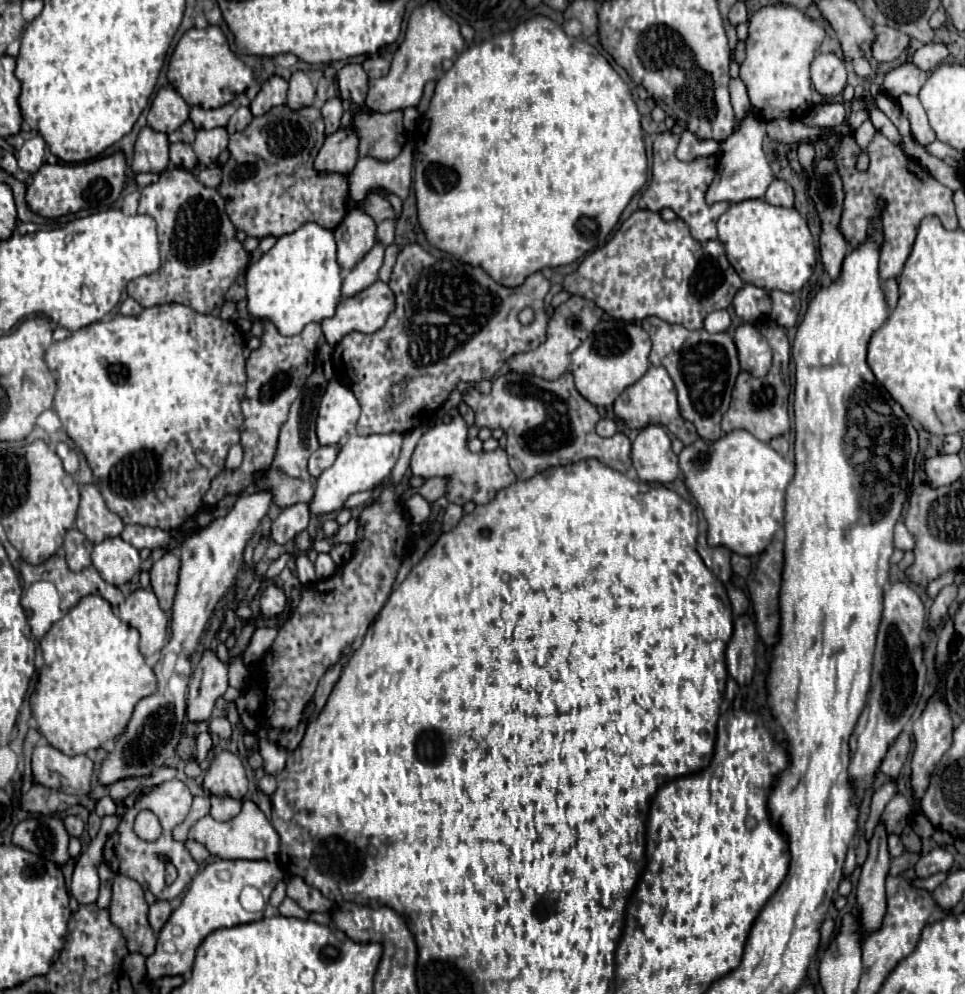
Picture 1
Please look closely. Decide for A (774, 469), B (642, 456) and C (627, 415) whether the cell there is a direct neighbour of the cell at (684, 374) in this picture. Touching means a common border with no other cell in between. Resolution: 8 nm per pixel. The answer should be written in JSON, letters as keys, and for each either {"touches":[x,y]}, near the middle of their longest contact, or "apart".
{"A":{"touches":[711,441]},"B":"apart","C":{"touches":[676,397]}}

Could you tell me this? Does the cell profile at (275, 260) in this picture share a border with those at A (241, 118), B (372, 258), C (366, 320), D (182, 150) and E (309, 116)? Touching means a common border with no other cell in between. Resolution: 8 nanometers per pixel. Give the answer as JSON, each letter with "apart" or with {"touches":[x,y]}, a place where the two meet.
{"A":"apart","B":{"touches":[341,284]},"C":{"touches":[335,311]},"D":"apart","E":{"touches":[306,223]}}

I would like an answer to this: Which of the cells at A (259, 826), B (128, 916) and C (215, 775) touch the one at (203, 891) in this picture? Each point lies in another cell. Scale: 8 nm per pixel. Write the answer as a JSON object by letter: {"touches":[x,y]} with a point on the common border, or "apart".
{"A":{"touches":[245,859]},"B":{"touches":[155,946]},"C":"apart"}

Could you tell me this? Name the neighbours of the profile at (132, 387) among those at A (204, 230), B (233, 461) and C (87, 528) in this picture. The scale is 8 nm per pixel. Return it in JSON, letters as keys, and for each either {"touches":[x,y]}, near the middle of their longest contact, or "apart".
{"A":{"touches":[179,303]},"B":{"touches":[228,452]},"C":{"touches":[108,506]}}

